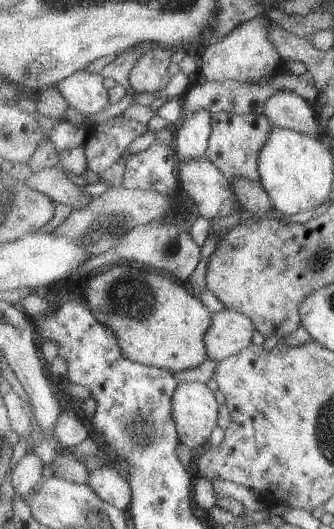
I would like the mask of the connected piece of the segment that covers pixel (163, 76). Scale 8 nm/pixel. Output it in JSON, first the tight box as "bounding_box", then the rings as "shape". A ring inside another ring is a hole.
{"bounding_box":[130,46,170,93],"shape":[[[160,46],[160,50],[151,48],[134,65],[130,75],[130,82],[135,92],[155,93],[164,90],[170,84],[170,49]]]}

